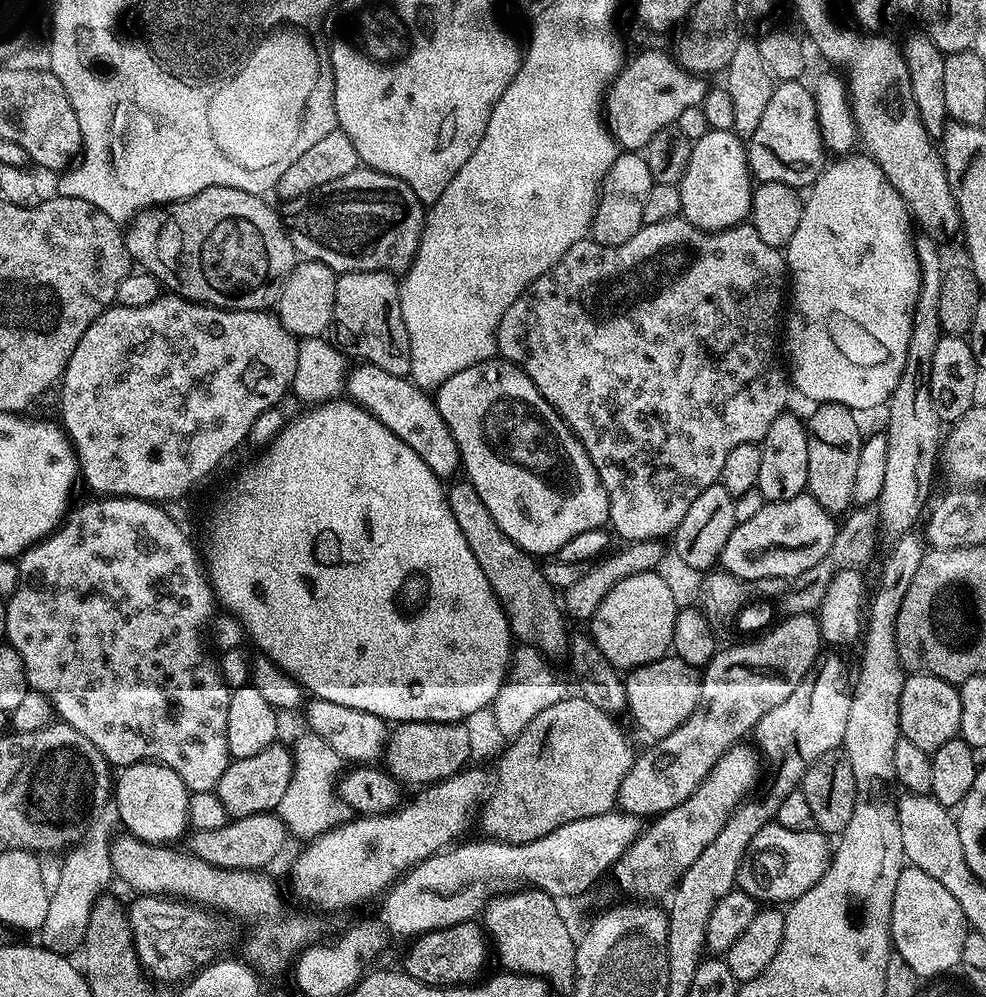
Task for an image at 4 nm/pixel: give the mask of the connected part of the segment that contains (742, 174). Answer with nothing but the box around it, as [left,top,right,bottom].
[680,130,754,232]

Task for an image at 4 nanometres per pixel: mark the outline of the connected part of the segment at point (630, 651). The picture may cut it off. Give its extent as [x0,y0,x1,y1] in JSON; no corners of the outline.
[590,570,677,670]

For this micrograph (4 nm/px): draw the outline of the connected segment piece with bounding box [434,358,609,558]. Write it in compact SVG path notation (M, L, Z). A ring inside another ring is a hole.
M503 358L483 360L481 364L458 370L454 378L435 389L434 399L446 426L450 426L450 434L454 434L454 442L458 442L467 483L478 490L478 498L486 502L486 510L490 510L494 522L502 526L522 551L536 558L548 558L559 553L570 538L609 523L608 495L587 450L519 366Z

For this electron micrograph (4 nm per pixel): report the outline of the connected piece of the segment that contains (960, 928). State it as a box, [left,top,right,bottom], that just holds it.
[892,866,969,978]

